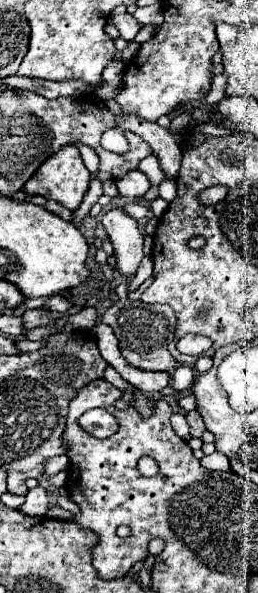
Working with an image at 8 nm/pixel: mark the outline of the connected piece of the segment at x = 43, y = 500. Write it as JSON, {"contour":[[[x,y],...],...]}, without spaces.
{"contour":[[[37,485],[35,489],[29,489],[27,493],[27,501],[23,503],[23,507],[19,509],[25,515],[45,515],[49,509],[49,501],[47,501],[47,493],[41,485]]]}

